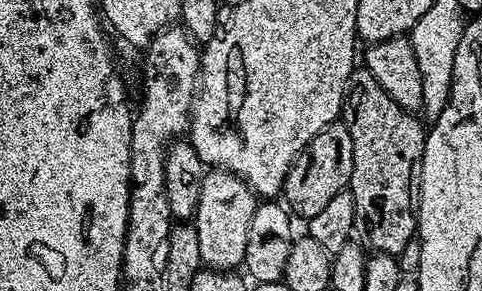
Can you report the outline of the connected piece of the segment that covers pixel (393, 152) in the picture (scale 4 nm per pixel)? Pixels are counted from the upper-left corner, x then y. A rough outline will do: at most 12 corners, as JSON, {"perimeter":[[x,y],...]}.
{"perimeter":[[373,73],[349,77],[354,238],[417,235],[425,127]]}

